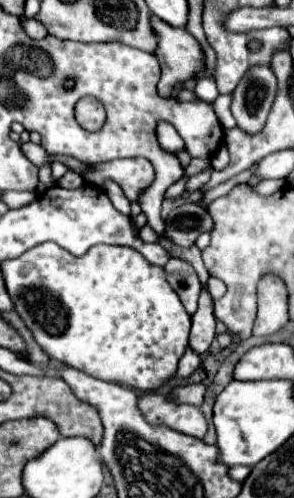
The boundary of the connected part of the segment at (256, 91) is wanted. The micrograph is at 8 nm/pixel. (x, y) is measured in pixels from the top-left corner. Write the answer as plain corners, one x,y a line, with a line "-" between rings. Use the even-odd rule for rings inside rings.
251,67
233,91
231,113
237,119
237,127
247,135
261,133
275,99
275,91
277,79
273,79
271,67

